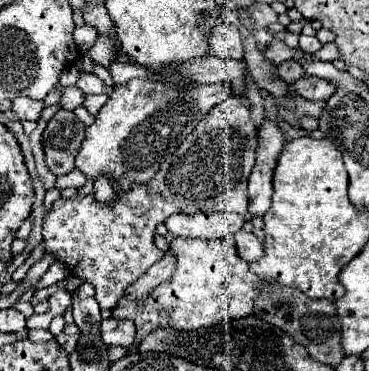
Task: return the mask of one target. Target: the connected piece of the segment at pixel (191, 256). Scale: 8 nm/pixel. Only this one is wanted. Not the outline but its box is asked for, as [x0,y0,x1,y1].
[112,236,264,354]

